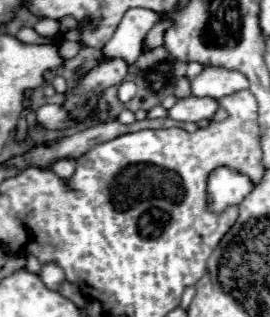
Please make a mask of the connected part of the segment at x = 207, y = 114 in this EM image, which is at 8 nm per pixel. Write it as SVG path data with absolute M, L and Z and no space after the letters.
M186 97L186 99L178 99L174 103L174 107L168 109L168 117L176 119L176 121L212 121L214 115L218 111L218 101L210 99L210 97Z

